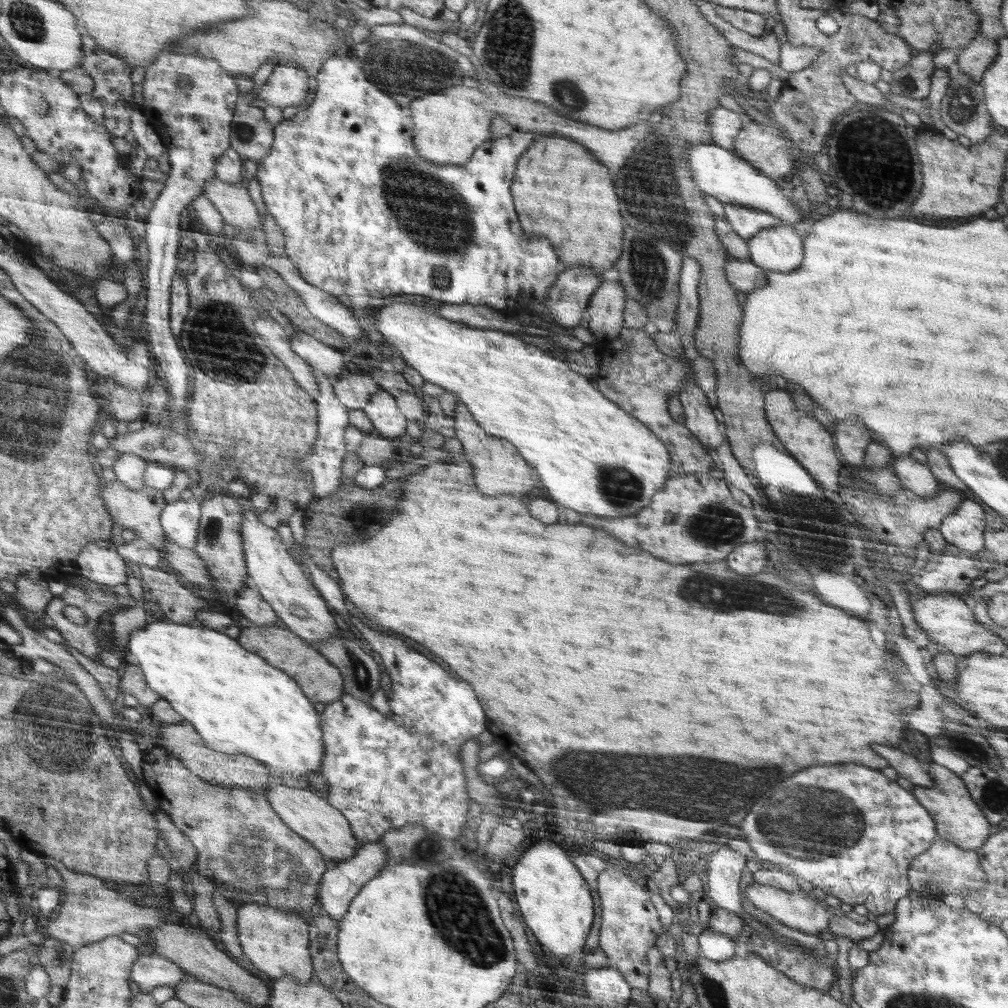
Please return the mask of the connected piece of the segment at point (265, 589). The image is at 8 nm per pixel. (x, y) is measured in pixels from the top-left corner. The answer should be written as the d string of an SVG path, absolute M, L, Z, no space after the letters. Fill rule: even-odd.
M252 508L250 513L245 513L244 509L243 541L249 578L262 598L272 606L282 626L294 631L313 647L322 644L328 637L340 635L334 634L338 628L324 600L320 598L318 590L306 580L302 568L290 558L286 546L280 542L280 536L276 534L276 529L268 528L266 523L262 523Z

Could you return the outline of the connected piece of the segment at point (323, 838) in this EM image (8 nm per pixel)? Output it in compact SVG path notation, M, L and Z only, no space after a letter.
M286 785L266 786L262 791L273 810L285 821L288 828L297 831L302 838L309 840L322 854L330 857L332 862L341 863L356 856L356 838L352 836L346 817L326 800L318 798L312 788L297 789Z

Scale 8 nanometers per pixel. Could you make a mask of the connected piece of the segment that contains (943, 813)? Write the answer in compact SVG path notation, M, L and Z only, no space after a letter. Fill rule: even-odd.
M932 762L925 766L926 771L932 776L934 784L930 787L915 785L913 794L918 802L929 811L937 823L937 838L957 843L959 847L974 850L983 846L998 828L985 817L984 812L969 793L965 781L949 767Z

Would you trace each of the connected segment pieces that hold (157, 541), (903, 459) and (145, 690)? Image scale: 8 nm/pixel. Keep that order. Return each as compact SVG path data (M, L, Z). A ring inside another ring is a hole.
M117 480L114 483L107 483L102 488L102 497L105 498L106 505L110 507L110 512L114 514L114 518L122 527L134 530L138 537L148 540L155 548L164 552L169 541L169 535L166 533L161 520L162 514L168 506L165 491L150 486L144 490L134 490Z
M910 454L896 455L892 461L904 488L925 498L934 498L940 493L939 480L928 465L917 462Z
M126 664L123 670L121 695L131 694L143 704L144 708L152 708L162 697L150 687L146 673L138 664Z

